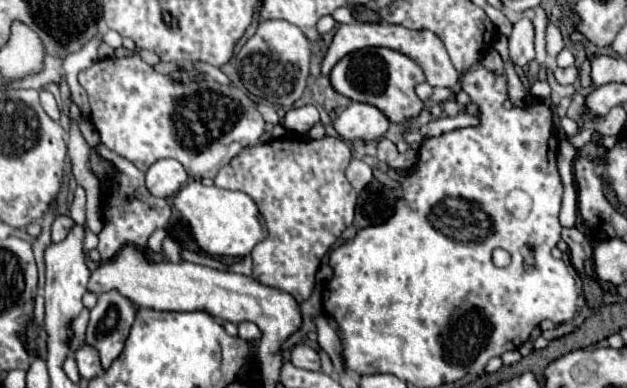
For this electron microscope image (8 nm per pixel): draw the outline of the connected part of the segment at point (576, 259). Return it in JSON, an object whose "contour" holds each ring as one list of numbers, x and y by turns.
{"contour":[[563,228,563,240,569,246,571,252,571,264,575,266,577,272,591,276,593,274,593,266,591,266,591,244,585,238,583,232,579,232,577,228]]}

